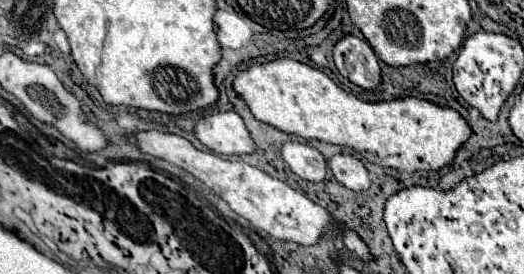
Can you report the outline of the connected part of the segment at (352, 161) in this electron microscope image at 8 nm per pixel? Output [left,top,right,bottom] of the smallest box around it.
[329,155,371,191]

